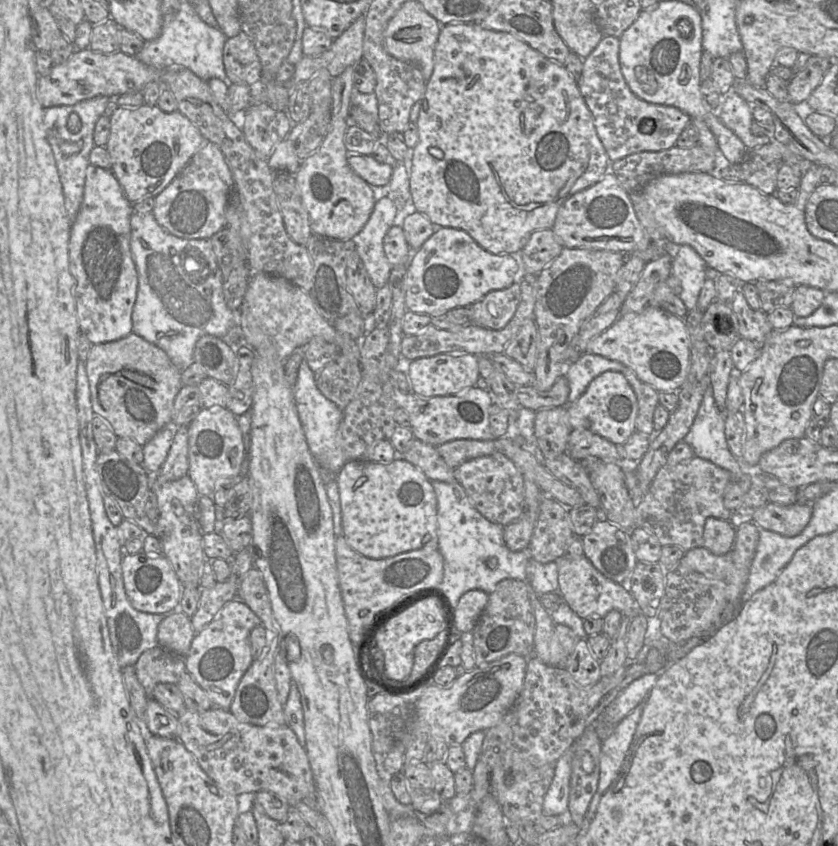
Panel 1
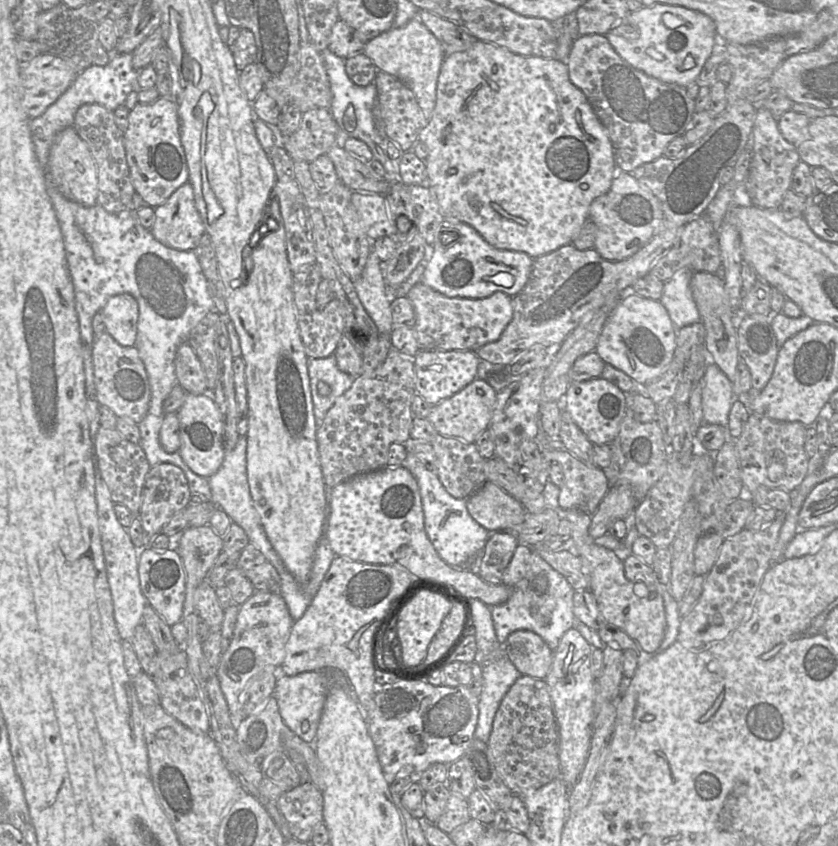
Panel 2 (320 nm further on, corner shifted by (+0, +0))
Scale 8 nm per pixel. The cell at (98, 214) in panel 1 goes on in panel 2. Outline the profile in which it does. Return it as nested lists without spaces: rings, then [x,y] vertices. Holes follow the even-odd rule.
[[[128,293],[110,297],[101,309],[105,331],[121,346],[132,347],[136,342],[138,302]]]

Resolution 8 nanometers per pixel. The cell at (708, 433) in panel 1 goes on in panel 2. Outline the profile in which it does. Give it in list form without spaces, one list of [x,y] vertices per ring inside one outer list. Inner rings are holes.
[[[716,364],[707,365],[703,376],[703,424],[727,427],[735,398],[733,383],[728,377]]]

